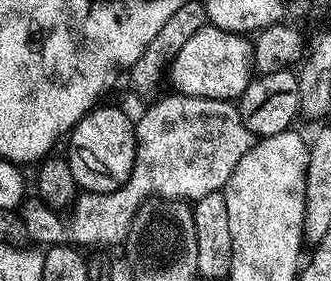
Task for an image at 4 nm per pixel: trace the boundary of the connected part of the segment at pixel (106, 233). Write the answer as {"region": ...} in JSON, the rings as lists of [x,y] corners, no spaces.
{"region":[[[172,95],[157,101],[135,121],[137,150],[127,183],[110,193],[78,192],[64,221],[56,209],[48,209],[40,199],[26,199],[19,206],[25,237],[41,247],[71,245],[74,247],[120,246],[142,202],[156,195],[196,203],[203,195],[224,190],[239,159],[255,144],[255,138],[241,118],[233,101]]]}

